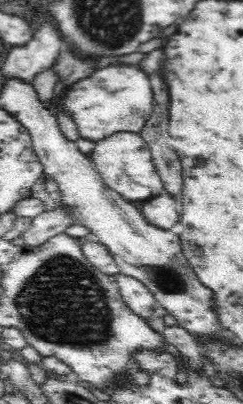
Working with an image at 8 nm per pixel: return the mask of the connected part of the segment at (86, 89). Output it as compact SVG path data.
M109 65L95 71L91 77L77 81L65 99L62 111L69 112L83 138L99 142L120 132L139 134L153 111L153 93L149 77L137 65Z

